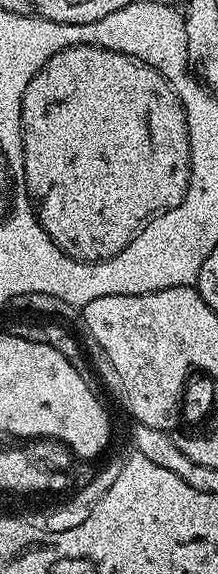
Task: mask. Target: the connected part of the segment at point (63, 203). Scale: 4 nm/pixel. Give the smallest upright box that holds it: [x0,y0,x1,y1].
[20,46,190,262]

